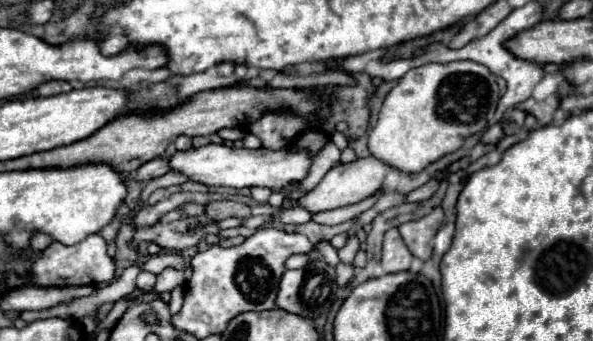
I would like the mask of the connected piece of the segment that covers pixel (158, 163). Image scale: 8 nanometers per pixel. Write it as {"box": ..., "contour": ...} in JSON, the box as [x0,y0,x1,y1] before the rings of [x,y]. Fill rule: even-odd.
{"box":[135,156,171,182],"contour":[[[161,156],[161,158],[153,158],[149,162],[145,162],[137,174],[135,174],[135,180],[141,180],[141,182],[147,182],[147,180],[153,180],[153,178],[159,178],[163,174],[167,174],[171,170],[171,166],[167,166],[167,156]]]}

